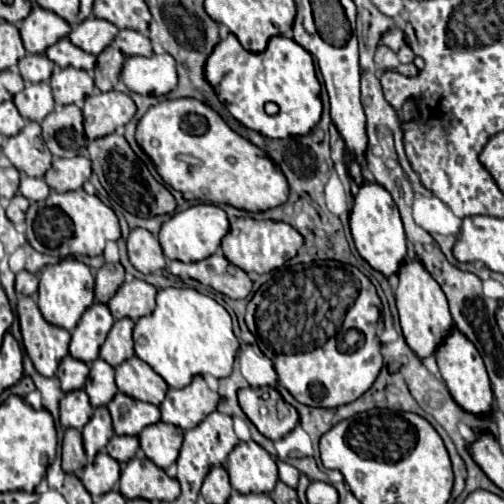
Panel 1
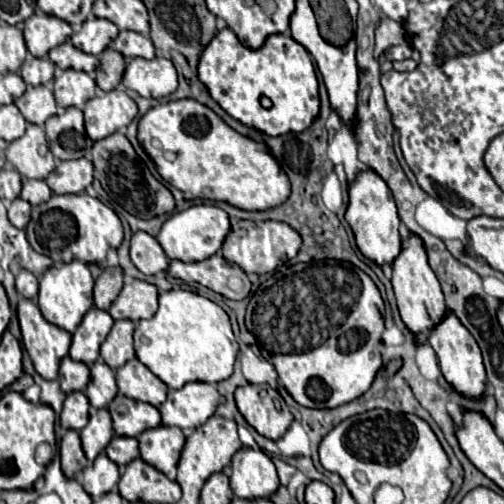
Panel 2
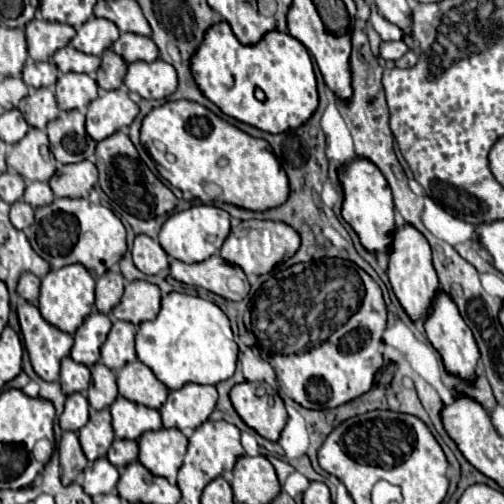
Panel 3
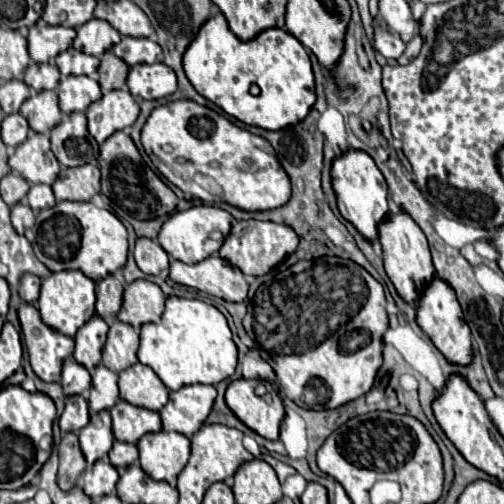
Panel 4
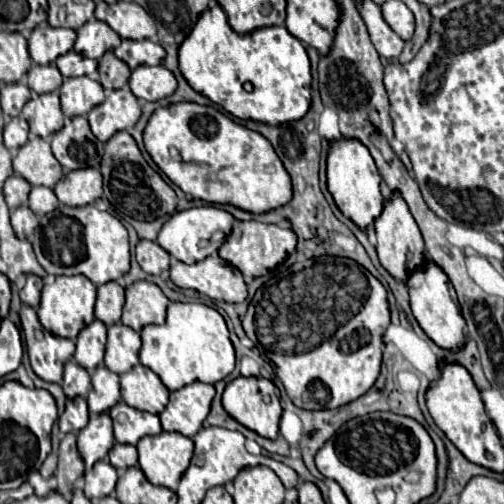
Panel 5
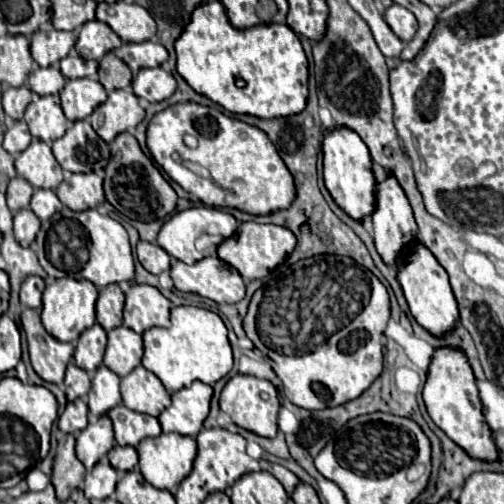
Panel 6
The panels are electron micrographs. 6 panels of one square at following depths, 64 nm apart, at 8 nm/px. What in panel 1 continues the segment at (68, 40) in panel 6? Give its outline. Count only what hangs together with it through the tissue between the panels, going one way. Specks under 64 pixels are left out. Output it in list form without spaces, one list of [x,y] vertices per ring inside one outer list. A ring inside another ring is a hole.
[[[34,4],[32,12],[20,22],[20,36],[22,36],[24,48],[32,54],[46,52],[48,46],[68,36],[68,32],[70,32],[70,26],[66,20],[62,20],[50,10],[40,8],[38,4]]]

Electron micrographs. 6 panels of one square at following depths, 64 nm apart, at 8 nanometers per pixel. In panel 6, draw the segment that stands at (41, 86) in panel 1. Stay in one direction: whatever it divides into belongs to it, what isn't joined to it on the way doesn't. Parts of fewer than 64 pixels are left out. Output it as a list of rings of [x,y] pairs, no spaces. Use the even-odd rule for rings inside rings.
[[[34,96],[24,112],[24,120],[32,136],[44,142],[56,140],[56,136],[62,136],[66,128],[66,116],[60,108],[60,96]]]

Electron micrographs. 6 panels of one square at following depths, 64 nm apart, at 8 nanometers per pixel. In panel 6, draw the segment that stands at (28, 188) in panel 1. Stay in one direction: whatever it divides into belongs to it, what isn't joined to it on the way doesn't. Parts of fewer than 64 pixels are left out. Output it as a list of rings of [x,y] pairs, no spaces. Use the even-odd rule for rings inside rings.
[[[38,188],[34,190],[34,196],[30,200],[30,210],[40,218],[40,220],[48,220],[48,216],[52,216],[54,212],[58,212],[62,208],[62,202],[58,200],[54,190],[44,190]]]

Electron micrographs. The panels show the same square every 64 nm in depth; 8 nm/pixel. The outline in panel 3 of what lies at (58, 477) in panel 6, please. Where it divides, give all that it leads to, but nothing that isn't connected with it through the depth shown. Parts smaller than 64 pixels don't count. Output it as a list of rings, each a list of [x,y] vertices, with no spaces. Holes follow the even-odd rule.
[[[76,432],[62,434],[58,454],[60,454],[60,468],[62,468],[62,484],[70,484],[88,464]]]

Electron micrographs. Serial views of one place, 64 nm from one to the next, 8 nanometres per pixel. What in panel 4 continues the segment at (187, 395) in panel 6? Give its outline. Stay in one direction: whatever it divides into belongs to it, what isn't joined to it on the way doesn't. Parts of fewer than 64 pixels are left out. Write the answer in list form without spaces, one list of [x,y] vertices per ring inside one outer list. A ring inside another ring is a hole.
[[[190,384],[182,386],[176,392],[170,392],[168,404],[160,410],[162,428],[186,436],[198,432],[198,428],[208,418],[214,400],[216,388],[204,384]]]

